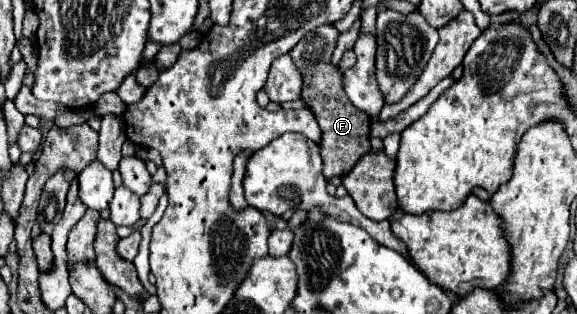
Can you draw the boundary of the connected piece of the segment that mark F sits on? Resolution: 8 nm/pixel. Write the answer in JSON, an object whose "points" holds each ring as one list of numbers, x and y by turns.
{"points":[[322,25,312,29,312,33,308,33,304,41,298,41,298,45,290,51,290,57,296,69,300,71,304,83,300,97,306,103,306,107,314,113,322,129,322,139,318,147,324,161,322,175,326,179,332,179,334,175,342,177,342,173,346,175,352,169,352,165,356,165,356,161,370,151,370,117,350,103,342,89,342,71,330,63,336,39,338,31,332,25]]}

